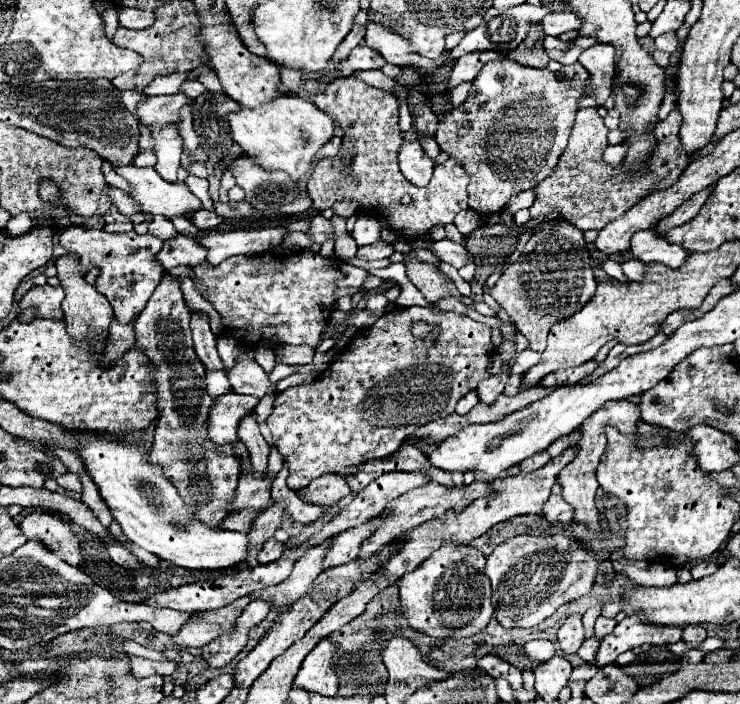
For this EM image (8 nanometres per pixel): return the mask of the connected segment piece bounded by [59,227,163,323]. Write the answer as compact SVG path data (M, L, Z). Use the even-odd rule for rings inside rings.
M69 227L61 233L59 243L67 249L79 255L83 271L89 267L99 269L99 277L95 281L95 287L99 293L109 297L109 303L115 309L115 317L121 323L133 321L149 301L155 283L159 283L159 277L163 275L163 267L159 267L157 253L163 247L163 241L145 233L137 235L135 231L129 233L107 233L99 229L83 229L83 227Z

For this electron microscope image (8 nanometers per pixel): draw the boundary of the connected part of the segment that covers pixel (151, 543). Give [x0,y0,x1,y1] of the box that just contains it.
[81,437,247,569]

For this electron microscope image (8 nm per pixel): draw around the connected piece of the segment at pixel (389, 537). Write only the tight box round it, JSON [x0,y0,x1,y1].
[359,481,495,557]

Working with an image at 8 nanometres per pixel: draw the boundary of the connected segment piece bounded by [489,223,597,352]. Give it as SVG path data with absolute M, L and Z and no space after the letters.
M545 223L539 229L527 241L523 255L503 271L489 295L509 313L511 323L527 337L530 348L542 352L551 325L579 311L593 297L597 283L581 229L567 223Z

